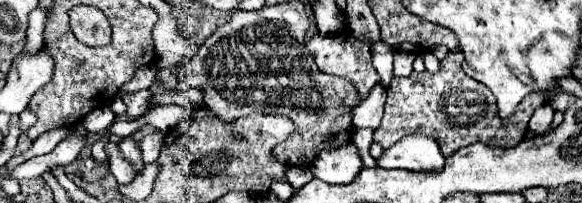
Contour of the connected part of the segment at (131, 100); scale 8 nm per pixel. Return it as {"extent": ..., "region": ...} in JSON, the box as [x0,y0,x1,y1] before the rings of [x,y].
{"extent":[121,91,151,119],"region":[[[137,91],[137,93],[131,93],[131,95],[123,95],[121,99],[127,105],[127,115],[133,117],[133,119],[137,119],[137,117],[141,117],[141,115],[147,113],[151,91]]]}

